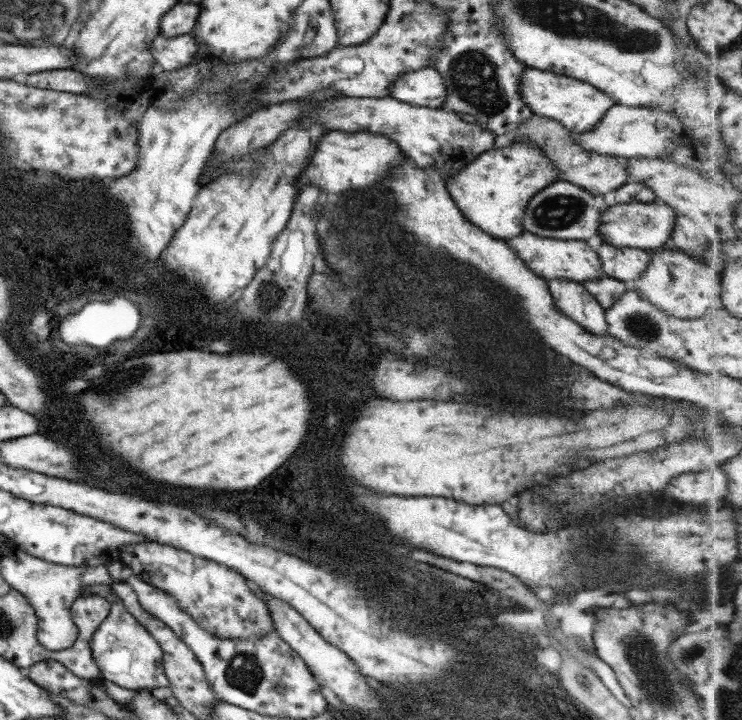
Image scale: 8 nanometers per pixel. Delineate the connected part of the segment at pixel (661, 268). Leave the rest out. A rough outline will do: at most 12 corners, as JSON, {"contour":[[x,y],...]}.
{"contour":[[650,254],[628,287],[663,313],[697,319],[721,306],[719,266]]}

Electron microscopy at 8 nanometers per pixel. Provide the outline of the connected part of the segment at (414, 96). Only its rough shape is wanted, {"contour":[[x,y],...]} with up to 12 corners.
{"contour":[[425,67],[400,74],[388,96],[439,109],[447,94],[441,75]]}

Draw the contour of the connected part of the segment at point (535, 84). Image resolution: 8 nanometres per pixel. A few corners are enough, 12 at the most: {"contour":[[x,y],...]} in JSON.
{"contour":[[525,67],[518,93],[571,134],[615,105],[588,82]]}

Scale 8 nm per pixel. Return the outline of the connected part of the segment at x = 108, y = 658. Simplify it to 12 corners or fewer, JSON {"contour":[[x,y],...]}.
{"contour":[[108,584],[89,648],[100,678],[127,690],[167,687],[162,652]]}

